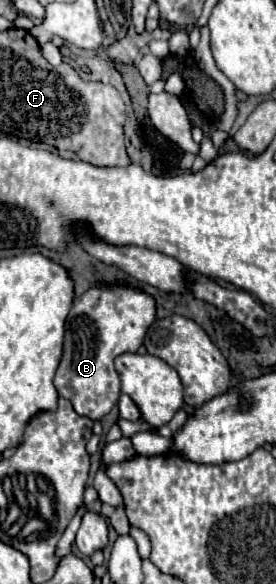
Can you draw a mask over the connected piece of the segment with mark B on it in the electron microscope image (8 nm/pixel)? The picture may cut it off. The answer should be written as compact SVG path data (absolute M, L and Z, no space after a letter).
M101 286L75 298L67 318L63 358L55 374L55 388L61 398L67 398L73 404L79 416L99 420L111 412L121 394L113 358L125 352L137 352L153 320L155 300L143 290Z

